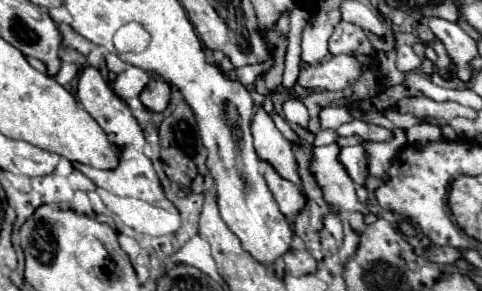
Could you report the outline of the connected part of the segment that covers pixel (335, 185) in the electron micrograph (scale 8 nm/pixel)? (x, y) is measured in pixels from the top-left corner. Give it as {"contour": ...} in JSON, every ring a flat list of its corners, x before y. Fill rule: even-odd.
{"contour":[[337,144,313,148,311,172,315,176,315,182,321,188,327,204,331,204,335,210,367,214,367,208,359,204,355,194,355,184,345,172,337,154,339,154]]}

